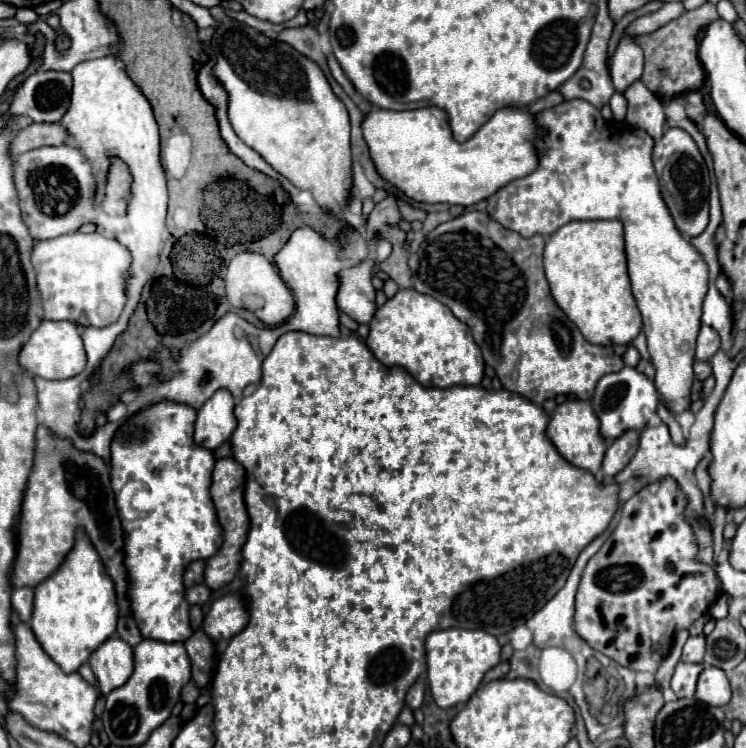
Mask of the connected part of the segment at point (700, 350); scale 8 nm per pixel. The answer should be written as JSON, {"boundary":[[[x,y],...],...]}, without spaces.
{"boundary":[[[703,324],[699,330],[699,336],[697,336],[695,358],[707,362],[717,350],[719,350],[719,334],[713,328],[707,328],[707,324]]]}

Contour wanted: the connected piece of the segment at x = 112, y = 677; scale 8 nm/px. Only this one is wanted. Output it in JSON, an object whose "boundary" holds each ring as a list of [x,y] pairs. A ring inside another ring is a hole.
{"boundary":[[[109,638],[89,656],[89,666],[99,682],[99,690],[109,694],[129,680],[133,672],[133,650],[125,640]]]}

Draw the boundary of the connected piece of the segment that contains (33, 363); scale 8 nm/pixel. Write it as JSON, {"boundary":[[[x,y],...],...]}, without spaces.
{"boundary":[[[43,320],[39,328],[31,334],[29,342],[19,352],[19,364],[33,376],[41,376],[47,380],[61,380],[61,378],[77,376],[83,370],[85,362],[87,358],[83,352],[83,342],[73,322]]]}

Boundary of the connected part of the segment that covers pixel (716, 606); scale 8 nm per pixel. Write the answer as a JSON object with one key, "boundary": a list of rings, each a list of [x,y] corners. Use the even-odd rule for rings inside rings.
{"boundary":[[[721,592],[721,594],[717,596],[717,600],[715,600],[713,606],[711,606],[711,618],[721,620],[721,618],[727,616],[727,608],[729,608],[727,600],[729,600],[729,594],[727,594],[727,592]]]}

